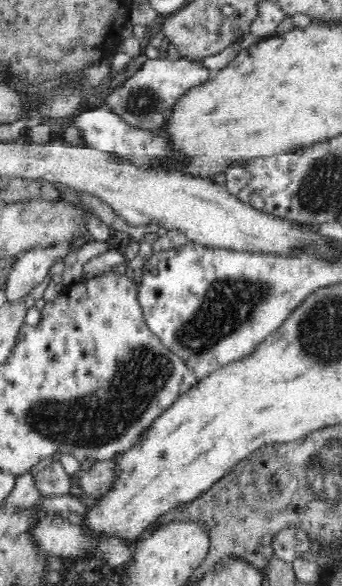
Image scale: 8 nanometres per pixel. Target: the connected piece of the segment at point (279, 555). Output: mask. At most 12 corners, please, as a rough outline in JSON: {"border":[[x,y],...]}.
{"border":[[298,526],[278,530],[274,558],[293,562],[314,544]]}

